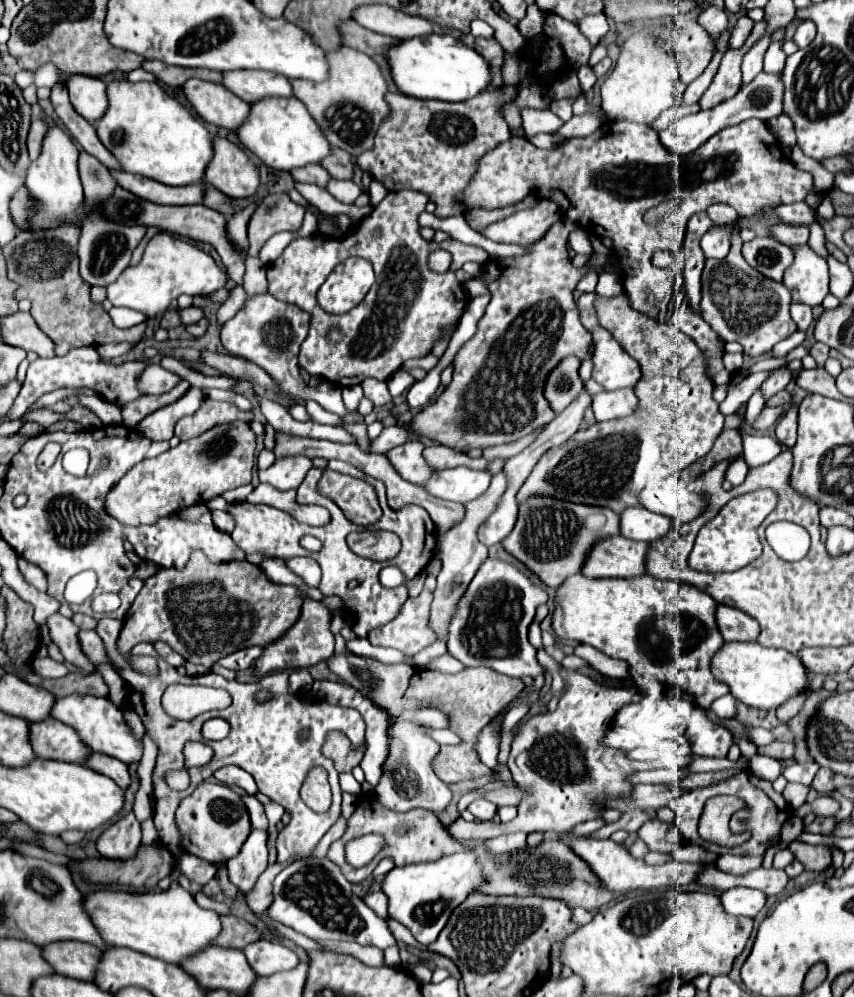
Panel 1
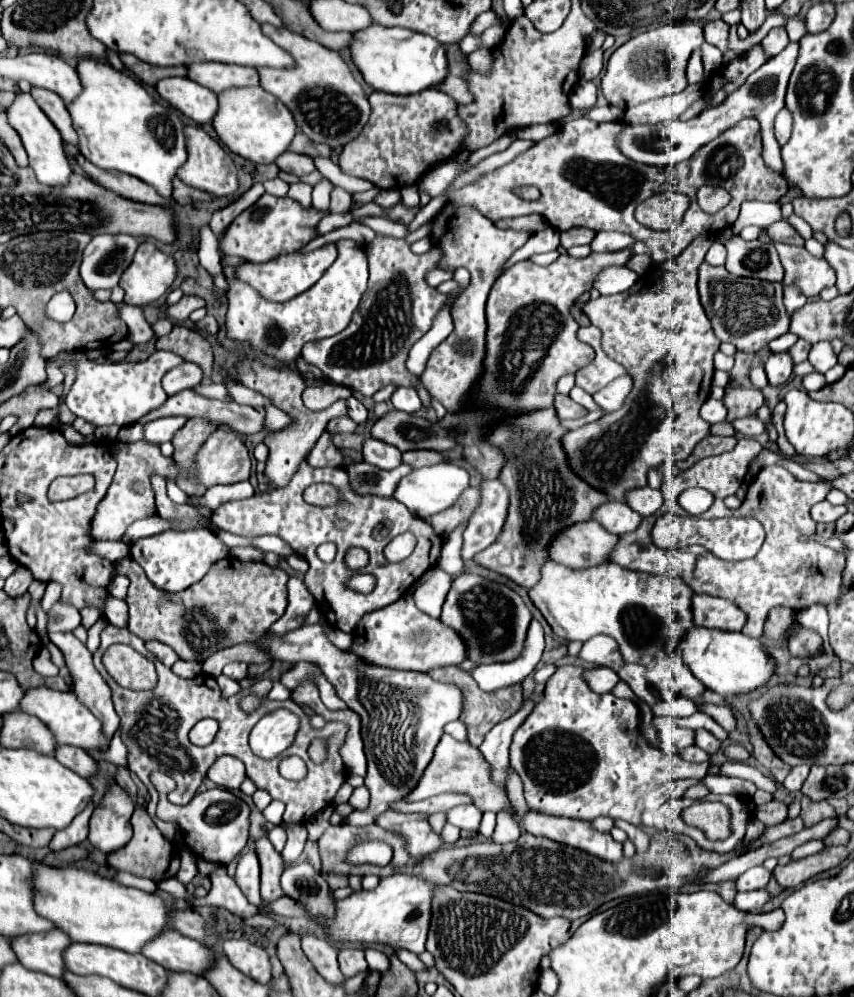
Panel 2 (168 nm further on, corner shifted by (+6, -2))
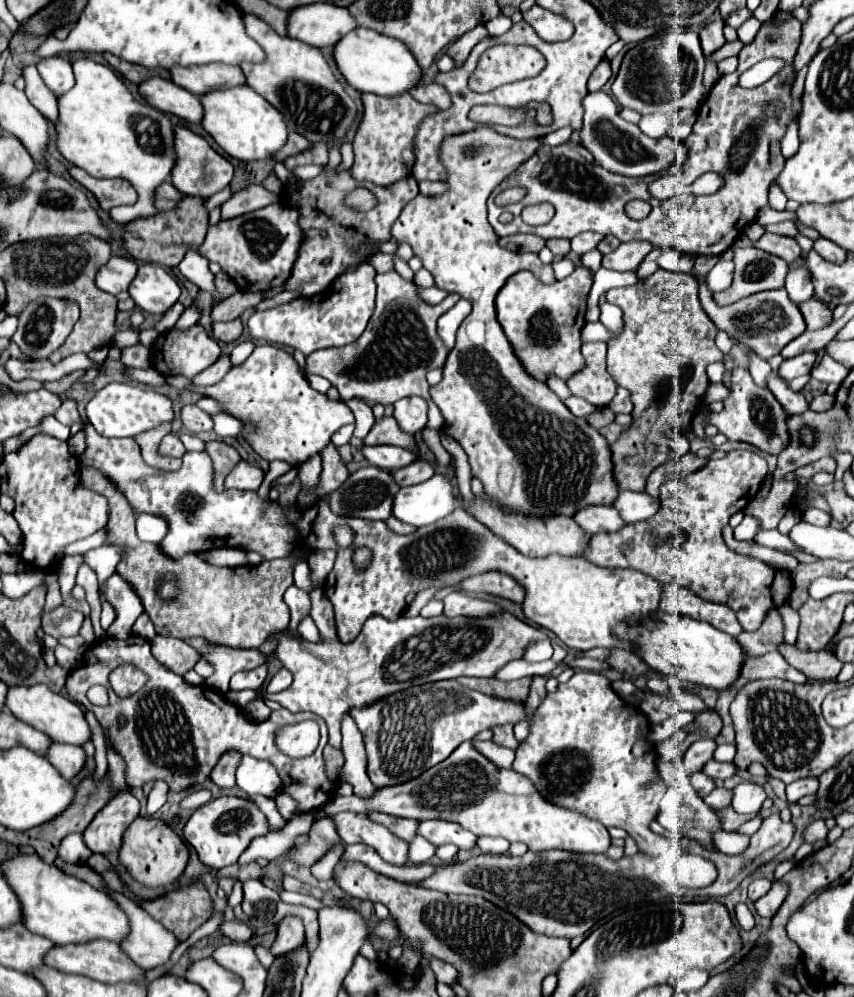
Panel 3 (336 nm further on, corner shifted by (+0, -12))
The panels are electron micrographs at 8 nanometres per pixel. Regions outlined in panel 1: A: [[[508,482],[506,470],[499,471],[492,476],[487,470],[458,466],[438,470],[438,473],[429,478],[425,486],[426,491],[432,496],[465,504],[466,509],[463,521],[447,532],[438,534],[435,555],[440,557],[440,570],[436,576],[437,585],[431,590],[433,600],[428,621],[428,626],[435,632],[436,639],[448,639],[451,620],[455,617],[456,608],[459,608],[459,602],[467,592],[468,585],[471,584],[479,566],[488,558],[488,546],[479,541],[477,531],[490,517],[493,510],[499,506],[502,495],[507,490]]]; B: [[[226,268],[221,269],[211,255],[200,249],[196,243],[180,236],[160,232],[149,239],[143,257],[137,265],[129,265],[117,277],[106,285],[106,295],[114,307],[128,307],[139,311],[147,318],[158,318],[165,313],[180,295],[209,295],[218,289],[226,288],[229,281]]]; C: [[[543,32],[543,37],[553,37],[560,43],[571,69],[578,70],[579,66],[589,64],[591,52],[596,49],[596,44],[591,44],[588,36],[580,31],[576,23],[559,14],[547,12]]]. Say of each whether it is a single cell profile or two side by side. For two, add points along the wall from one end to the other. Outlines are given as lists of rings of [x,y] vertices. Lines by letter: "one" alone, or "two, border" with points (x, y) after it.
A: two, border (492, 476), (486, 489), (465, 504)
B: one
C: one

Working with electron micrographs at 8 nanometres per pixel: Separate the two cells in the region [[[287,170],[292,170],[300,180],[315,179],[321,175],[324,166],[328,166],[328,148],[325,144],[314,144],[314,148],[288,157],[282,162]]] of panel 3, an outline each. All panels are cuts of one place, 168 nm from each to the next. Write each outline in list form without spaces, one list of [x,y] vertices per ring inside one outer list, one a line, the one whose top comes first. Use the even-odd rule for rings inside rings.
[[[314,144],[314,148],[299,153],[298,156],[288,157],[282,162],[287,170],[300,168],[300,166],[318,165],[328,166],[328,148],[325,144]]]
[[[307,165],[300,166],[300,168],[292,169],[293,175],[296,175],[300,180],[310,180],[315,179],[318,175],[321,175],[324,166],[318,165]]]

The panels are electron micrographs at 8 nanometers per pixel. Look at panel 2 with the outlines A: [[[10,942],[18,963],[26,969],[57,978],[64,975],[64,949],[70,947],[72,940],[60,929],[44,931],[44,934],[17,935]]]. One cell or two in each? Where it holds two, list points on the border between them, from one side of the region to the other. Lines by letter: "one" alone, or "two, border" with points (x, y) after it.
A: one

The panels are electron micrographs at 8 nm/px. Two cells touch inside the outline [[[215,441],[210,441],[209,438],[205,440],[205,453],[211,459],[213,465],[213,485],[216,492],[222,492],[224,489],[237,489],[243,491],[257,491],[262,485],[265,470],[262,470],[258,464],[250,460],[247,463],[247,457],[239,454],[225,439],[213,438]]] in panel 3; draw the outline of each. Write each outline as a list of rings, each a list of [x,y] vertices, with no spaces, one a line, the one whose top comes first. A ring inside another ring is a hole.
[[[213,438],[215,441],[205,440],[205,453],[211,459],[213,465],[213,485],[216,492],[224,491],[225,476],[232,466],[236,465],[243,458],[225,439]]]
[[[243,456],[236,465],[228,470],[225,476],[224,489],[237,489],[243,491],[257,491],[262,485],[265,470],[262,470],[258,464],[250,460],[246,461],[247,457]]]

